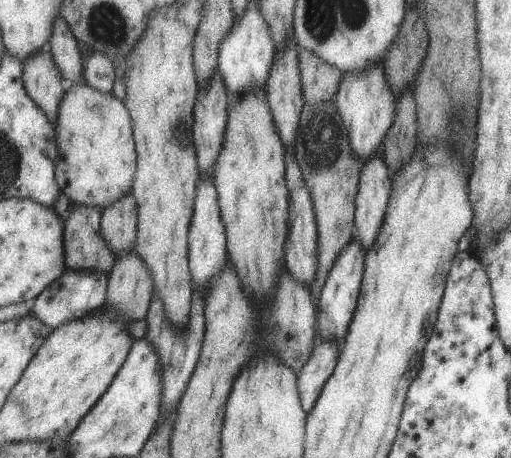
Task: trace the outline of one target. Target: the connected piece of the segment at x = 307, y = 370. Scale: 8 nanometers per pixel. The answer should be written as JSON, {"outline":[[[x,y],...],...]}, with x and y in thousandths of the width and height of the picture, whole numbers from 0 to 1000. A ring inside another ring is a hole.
{"outline":[[[624,740],[616,747],[605,784],[579,814],[581,858],[593,897],[601,904],[624,867],[628,847],[640,825],[652,814],[661,766],[661,747],[656,740]]]}

